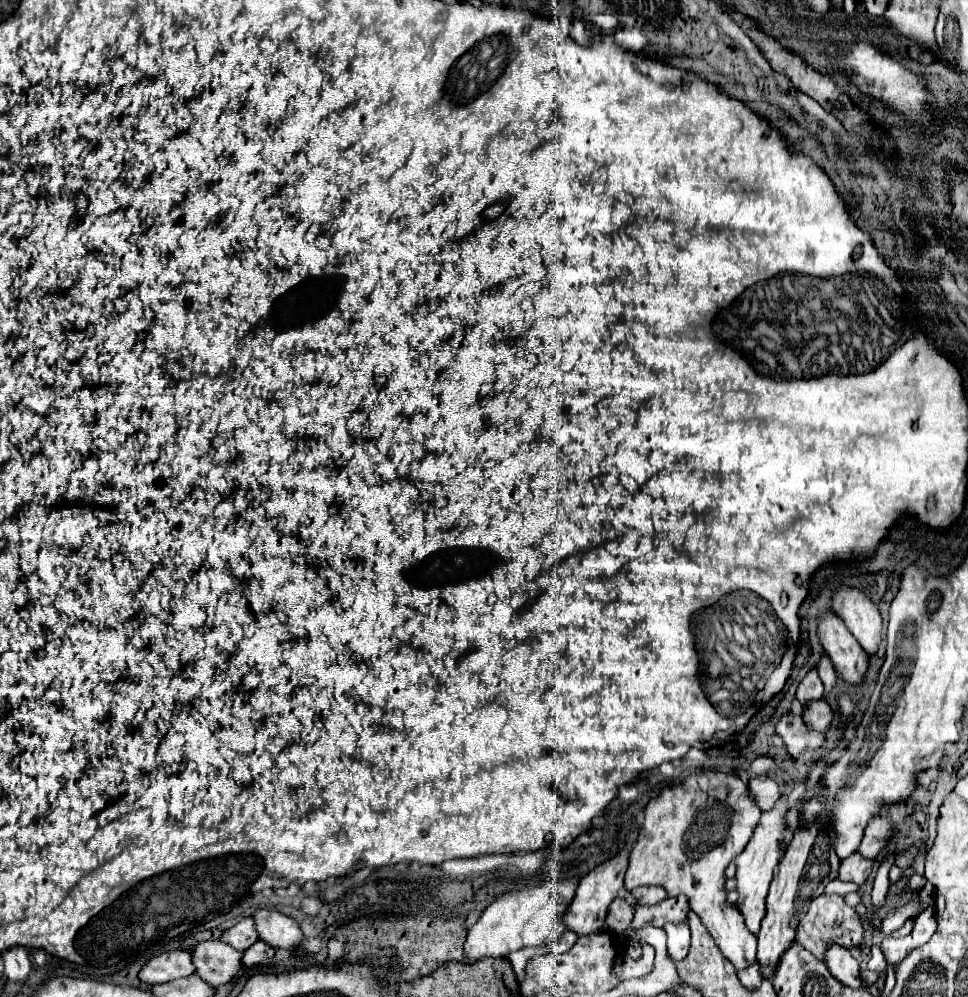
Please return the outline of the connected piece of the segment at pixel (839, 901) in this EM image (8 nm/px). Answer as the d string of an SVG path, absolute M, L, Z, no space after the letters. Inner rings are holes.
M822 894L816 900L812 900L808 914L798 924L796 942L802 944L808 952L812 952L816 958L824 960L824 948L838 944L842 948L862 948L864 946L864 926L860 922L860 916L854 908L850 908L842 896L836 894Z

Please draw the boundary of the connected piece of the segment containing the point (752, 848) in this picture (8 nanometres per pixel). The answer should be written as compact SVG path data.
M786 796L780 798L780 802L776 804L774 810L764 812L746 850L736 858L736 892L738 892L738 900L736 900L736 908L740 910L740 914L744 916L744 924L752 934L758 934L760 930L760 922L766 916L766 896L768 896L768 886L772 882L772 872L780 862L782 856L782 848L780 848L780 838L784 838L786 834Z

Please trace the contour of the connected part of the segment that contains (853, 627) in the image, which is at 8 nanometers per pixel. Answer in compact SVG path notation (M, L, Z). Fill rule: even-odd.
M842 588L832 600L834 612L844 620L852 636L868 656L876 656L882 644L882 616L878 606L860 590Z

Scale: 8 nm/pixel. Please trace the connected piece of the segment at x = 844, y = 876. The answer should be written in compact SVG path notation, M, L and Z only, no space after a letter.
M852 854L848 860L840 862L840 880L864 884L870 876L870 870L874 866L874 860L866 860L860 854Z

